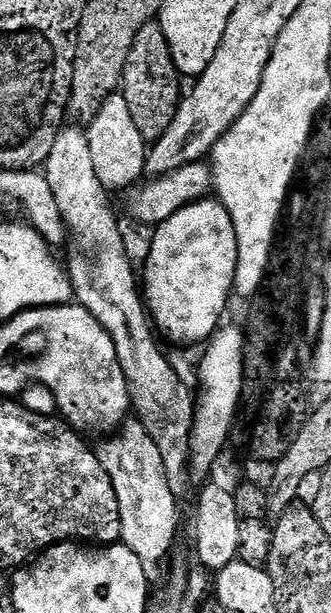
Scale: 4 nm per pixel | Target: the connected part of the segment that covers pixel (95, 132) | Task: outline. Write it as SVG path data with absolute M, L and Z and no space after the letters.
M112 94L104 102L102 109L98 109L98 117L87 124L86 130L90 141L90 157L94 161L94 173L98 173L98 181L102 181L109 192L120 191L123 187L138 182L140 174L145 174L150 147L134 125L122 94Z

